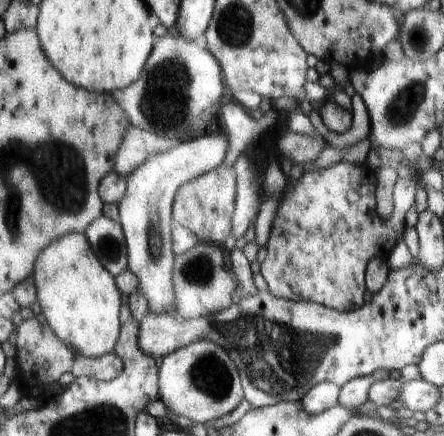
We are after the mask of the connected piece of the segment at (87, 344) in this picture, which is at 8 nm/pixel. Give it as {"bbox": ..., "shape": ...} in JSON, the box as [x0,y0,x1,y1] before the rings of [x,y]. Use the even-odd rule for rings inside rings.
{"bbox":[34,233,120,357],"shape":[[[71,233],[50,244],[37,261],[34,277],[39,291],[38,307],[45,310],[55,332],[82,357],[113,353],[119,338],[120,289],[107,272],[84,234]],[[43,304],[43,306],[41,306]]]}

